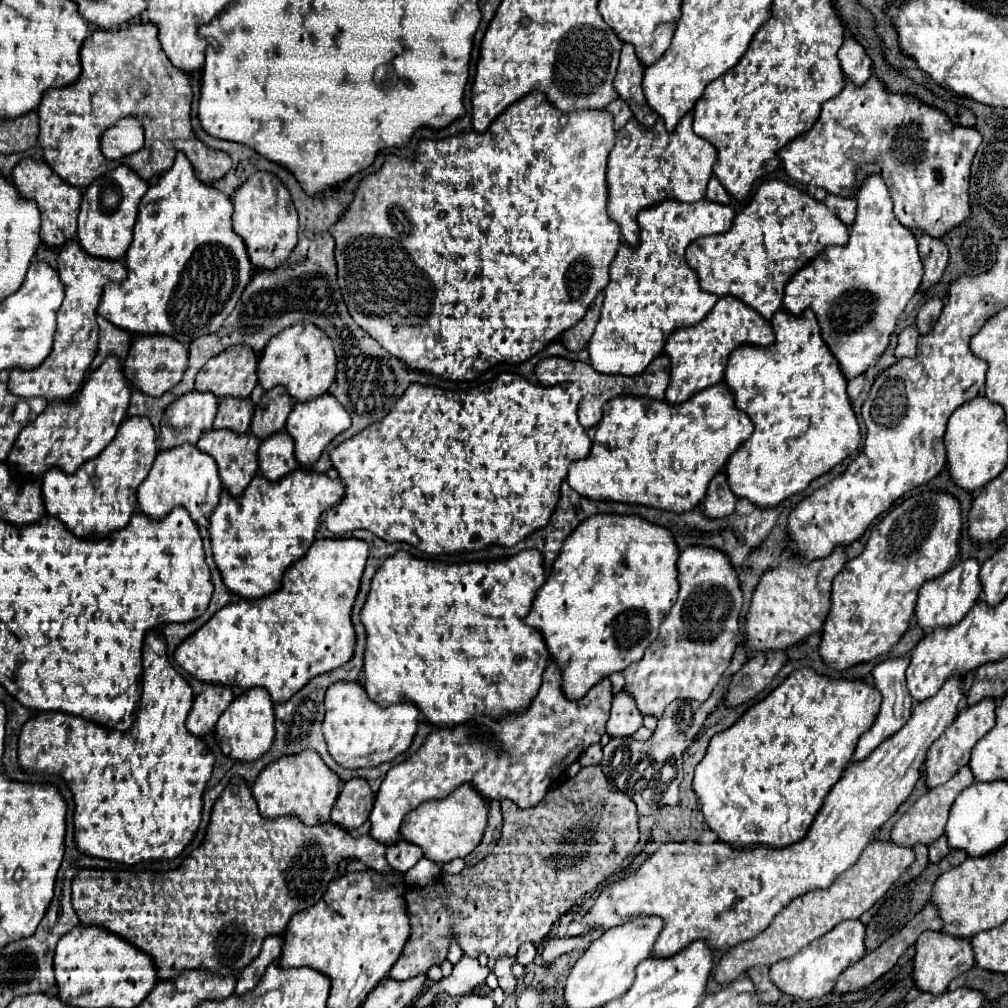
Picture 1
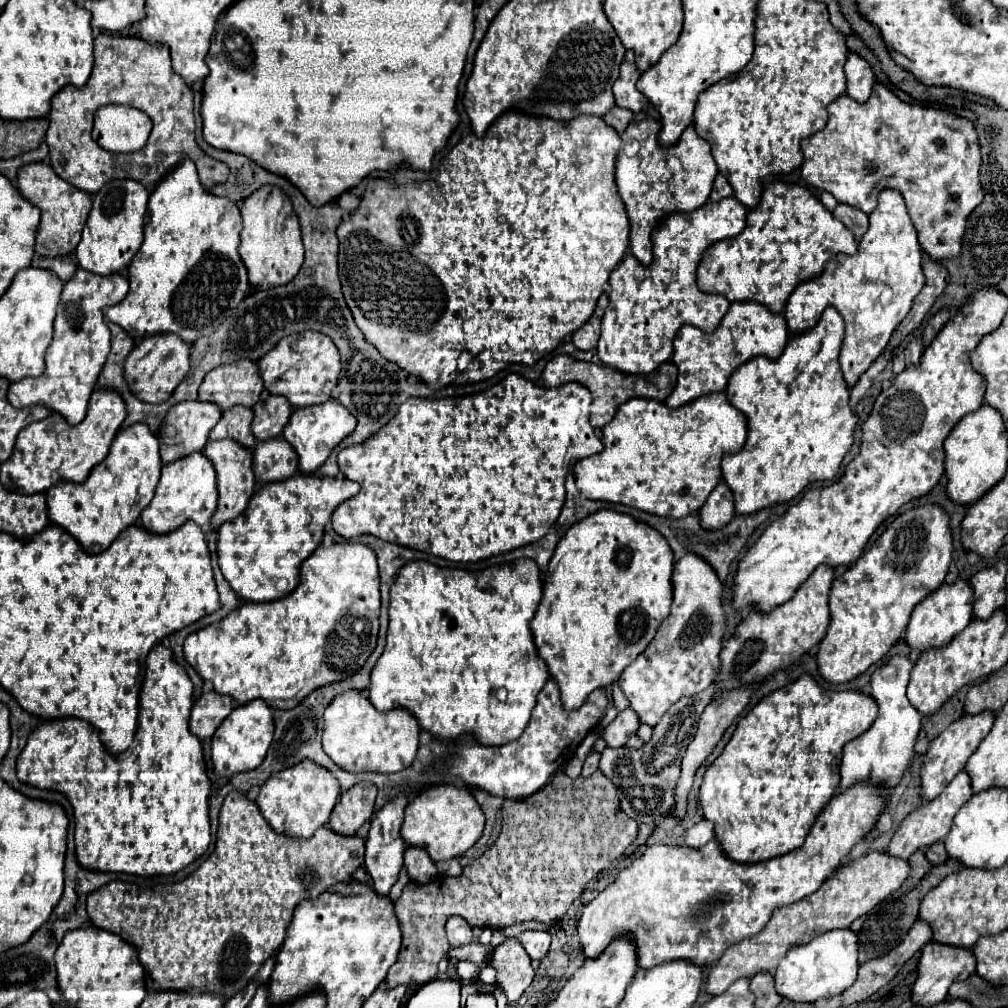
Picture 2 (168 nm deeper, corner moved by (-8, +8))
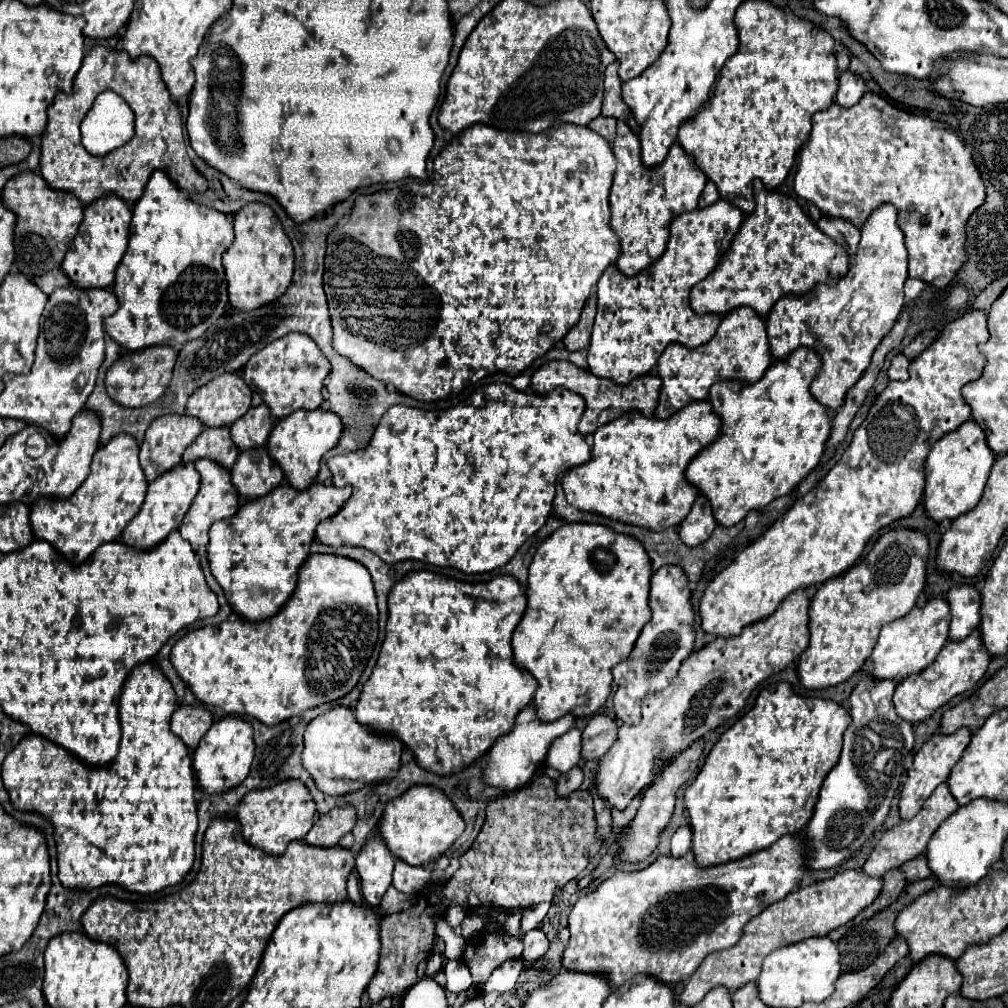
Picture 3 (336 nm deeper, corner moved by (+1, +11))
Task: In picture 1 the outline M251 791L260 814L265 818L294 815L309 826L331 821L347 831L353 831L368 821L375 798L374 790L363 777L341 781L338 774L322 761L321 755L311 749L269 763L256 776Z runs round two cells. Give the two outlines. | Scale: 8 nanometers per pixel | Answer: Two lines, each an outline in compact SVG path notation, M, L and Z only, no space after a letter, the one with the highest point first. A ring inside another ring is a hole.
M306 749L298 754L285 755L261 769L251 785L251 791L260 814L265 818L294 815L311 826L330 821L333 806L343 784L344 781L326 766L318 752Z
M363 777L344 781L330 821L347 831L361 827L371 816L375 793Z

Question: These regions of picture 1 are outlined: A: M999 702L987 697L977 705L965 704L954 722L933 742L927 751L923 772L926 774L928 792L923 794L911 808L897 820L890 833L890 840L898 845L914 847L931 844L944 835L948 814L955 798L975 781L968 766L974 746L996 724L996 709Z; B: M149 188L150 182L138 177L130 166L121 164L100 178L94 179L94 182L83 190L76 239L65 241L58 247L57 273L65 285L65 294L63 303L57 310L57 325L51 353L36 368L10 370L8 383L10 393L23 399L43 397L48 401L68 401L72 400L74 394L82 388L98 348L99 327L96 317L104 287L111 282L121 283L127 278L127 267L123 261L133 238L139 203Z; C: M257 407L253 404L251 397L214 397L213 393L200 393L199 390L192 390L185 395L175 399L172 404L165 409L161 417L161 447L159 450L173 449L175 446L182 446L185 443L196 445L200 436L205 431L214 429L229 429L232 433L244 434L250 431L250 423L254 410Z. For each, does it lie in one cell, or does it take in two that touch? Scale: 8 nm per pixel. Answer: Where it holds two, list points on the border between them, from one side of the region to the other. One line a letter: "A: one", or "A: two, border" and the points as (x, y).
A: two, border (967, 765), (963, 765), (946, 782), (928, 789)
B: two, border (77, 238), (78, 243), (88, 253), (98, 257), (118, 259), (122, 262)
C: two, border (218, 397), (217, 411), (214, 415), (212, 426)

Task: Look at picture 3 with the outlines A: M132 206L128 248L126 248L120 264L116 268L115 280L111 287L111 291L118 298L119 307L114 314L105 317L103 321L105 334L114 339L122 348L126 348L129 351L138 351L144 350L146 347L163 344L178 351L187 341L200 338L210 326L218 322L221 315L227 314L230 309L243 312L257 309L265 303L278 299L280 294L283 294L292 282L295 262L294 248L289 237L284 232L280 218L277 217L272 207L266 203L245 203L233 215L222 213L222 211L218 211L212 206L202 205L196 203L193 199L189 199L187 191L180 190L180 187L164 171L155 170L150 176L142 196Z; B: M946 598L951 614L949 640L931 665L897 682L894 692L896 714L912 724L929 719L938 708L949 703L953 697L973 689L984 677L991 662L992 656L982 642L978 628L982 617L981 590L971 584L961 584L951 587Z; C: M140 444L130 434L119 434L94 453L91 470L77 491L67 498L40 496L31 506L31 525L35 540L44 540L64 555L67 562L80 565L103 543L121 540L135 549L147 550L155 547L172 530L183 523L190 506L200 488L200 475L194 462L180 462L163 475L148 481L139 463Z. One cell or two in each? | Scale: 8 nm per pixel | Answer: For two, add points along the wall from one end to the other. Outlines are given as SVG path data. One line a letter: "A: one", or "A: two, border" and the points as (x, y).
A: two, border (232, 215), (233, 240), (221, 256), (227, 280), (228, 305), (230, 308)
B: two, border (977, 628), (974, 628), (963, 638), (949, 640)
C: two, border (149, 482), (143, 502), (136, 514), (125, 525), (120, 536), (121, 539)

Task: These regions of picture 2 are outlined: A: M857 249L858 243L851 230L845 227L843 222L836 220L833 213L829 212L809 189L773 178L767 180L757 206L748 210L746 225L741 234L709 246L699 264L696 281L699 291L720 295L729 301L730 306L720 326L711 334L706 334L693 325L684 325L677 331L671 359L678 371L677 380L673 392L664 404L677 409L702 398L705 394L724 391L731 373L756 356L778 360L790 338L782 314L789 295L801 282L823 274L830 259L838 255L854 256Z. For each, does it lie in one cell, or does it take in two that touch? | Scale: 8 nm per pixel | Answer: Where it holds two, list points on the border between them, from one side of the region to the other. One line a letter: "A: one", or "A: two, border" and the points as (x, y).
A: two, border (730, 303), (732, 301), (757, 301), (774, 313), (781, 314)

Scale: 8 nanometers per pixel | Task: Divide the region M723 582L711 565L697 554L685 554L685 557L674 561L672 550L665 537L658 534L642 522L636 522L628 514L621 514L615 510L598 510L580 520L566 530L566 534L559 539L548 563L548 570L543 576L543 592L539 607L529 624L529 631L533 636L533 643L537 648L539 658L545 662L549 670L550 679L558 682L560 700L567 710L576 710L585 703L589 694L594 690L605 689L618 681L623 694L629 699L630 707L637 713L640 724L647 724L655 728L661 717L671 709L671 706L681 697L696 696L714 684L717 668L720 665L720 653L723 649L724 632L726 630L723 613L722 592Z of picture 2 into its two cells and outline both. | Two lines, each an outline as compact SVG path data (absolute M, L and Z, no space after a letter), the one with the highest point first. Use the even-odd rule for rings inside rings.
M598 510L580 520L566 530L566 534L559 539L548 563L548 570L543 576L543 592L539 607L535 611L535 616L529 624L529 631L533 636L533 643L537 648L539 658L545 662L549 670L550 679L558 682L560 700L563 707L567 710L576 710L585 703L589 694L594 690L605 689L619 680L621 673L625 668L632 664L646 650L649 642L659 629L659 625L665 621L671 609L673 597L673 586L671 584L671 575L674 568L674 556L665 537L658 534L657 530L651 529L642 522L636 522L628 514L621 514L615 510Z
M685 554L674 563L673 597L669 615L646 650L619 676L618 684L637 713L640 724L655 728L681 697L696 696L714 684L726 630L723 582L711 565L697 554Z

